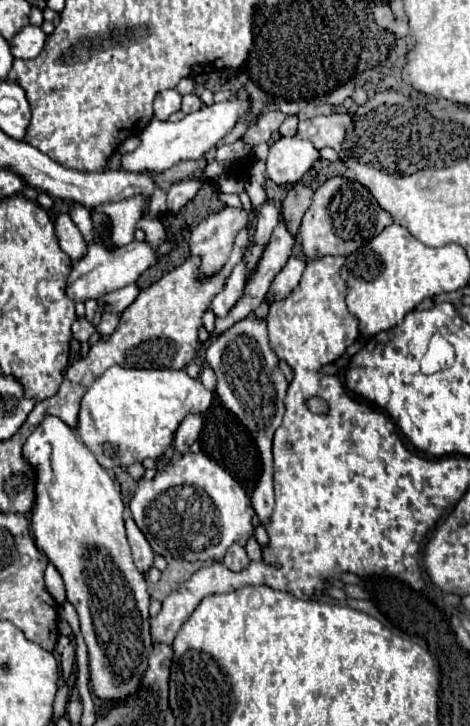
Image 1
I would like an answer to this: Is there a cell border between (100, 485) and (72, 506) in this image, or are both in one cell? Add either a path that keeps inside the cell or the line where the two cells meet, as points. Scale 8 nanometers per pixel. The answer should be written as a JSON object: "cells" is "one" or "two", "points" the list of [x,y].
{"cells":"one","points":[[82,490]]}

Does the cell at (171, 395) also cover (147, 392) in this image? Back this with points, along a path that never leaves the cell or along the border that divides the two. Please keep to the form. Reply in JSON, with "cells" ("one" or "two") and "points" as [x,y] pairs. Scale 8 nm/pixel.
{"cells":"one","points":[[164,389]]}

